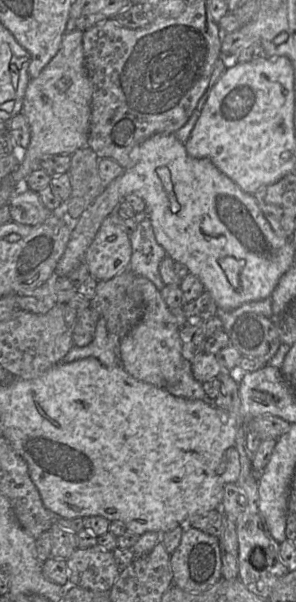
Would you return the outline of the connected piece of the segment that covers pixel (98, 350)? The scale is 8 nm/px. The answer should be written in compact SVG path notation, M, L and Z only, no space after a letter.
M101 316L97 321L93 340L87 346L73 345L60 363L69 363L90 356L98 359L106 367L114 367L120 364L108 339L106 321Z

